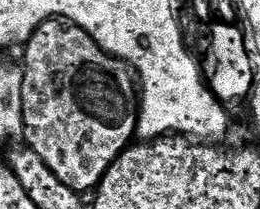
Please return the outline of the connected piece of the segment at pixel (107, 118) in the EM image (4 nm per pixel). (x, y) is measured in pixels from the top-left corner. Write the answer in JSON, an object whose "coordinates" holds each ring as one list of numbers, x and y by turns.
{"coordinates":[[49,19,41,23,24,45,26,63,22,80,24,89,24,139,29,150,35,151,68,185,79,193,93,192,113,162,129,147,138,130,139,96,136,94,136,79,129,67,112,57,84,29,65,19]]}

